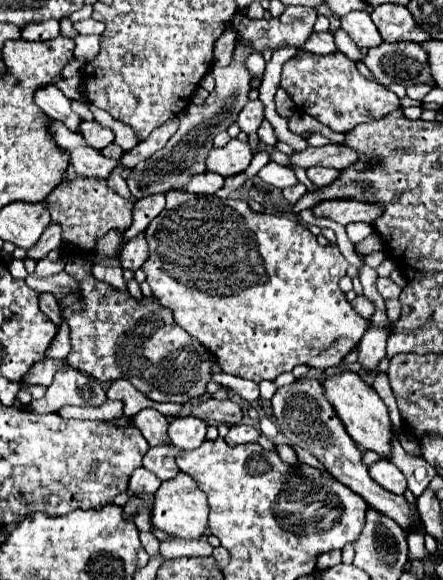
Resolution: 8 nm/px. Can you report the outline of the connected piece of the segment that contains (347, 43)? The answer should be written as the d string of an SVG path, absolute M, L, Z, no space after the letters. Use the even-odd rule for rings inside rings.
M338 29L336 33L334 33L334 39L336 39L336 45L338 45L338 49L346 55L346 57L350 57L352 61L360 61L364 55L360 53L360 49L344 35L344 31L342 29Z

